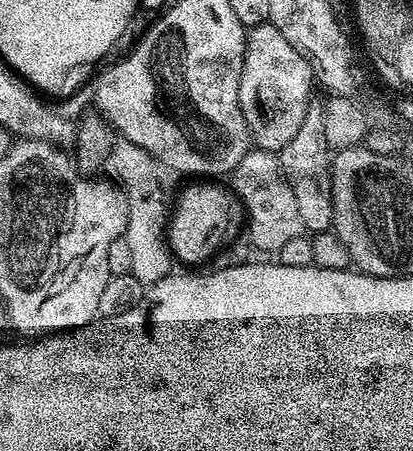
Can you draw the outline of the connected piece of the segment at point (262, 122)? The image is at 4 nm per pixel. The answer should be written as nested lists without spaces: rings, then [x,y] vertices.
[[[263,24],[253,27],[246,35],[246,51],[240,76],[240,106],[244,112],[244,120],[250,129],[250,141],[259,150],[280,152],[300,132],[300,124],[304,124],[304,116],[312,109],[310,93],[316,86],[316,71],[310,65],[310,59],[302,51],[291,44],[280,32],[280,28]]]

